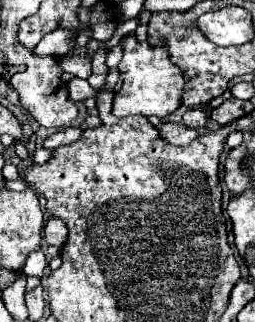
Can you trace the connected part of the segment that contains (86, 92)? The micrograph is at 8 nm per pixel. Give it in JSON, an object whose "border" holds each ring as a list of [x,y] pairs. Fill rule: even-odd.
{"border":[[[72,77],[68,81],[68,89],[70,89],[70,99],[74,99],[74,101],[82,101],[86,97],[96,97],[96,93],[98,93],[98,89],[90,87],[84,79],[78,79],[78,77]]]}

